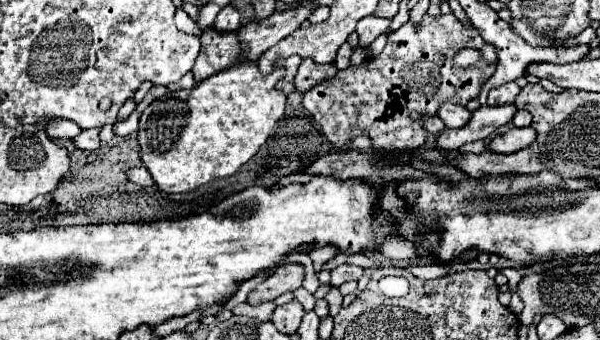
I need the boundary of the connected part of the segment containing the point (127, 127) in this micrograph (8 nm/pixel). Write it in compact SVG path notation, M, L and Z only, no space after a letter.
M135 110L127 120L117 120L117 122L113 124L113 132L119 134L119 136L127 136L134 133L135 130L137 130L139 116L141 116L141 114Z

